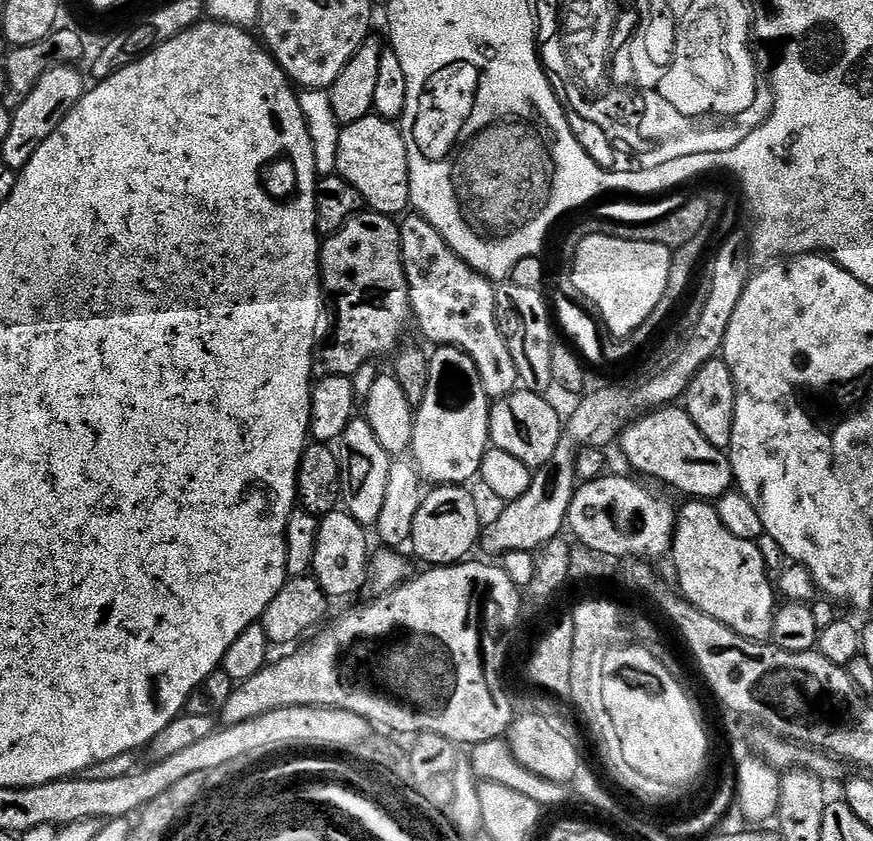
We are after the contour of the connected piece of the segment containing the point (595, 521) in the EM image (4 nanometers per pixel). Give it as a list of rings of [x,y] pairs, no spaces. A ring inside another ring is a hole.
[[[603,474],[596,480],[583,481],[577,487],[570,502],[566,528],[576,535],[575,541],[580,546],[599,555],[633,556],[631,559],[636,562],[657,562],[671,553],[677,505],[659,500],[650,489],[639,484],[639,479],[636,480]]]

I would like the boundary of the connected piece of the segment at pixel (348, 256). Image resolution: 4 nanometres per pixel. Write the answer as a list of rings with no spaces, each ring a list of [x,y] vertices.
[[[361,210],[355,216],[343,224],[333,236],[327,237],[320,246],[320,283],[327,299],[330,301],[330,312],[332,308],[332,333],[328,336],[328,341],[321,343],[314,353],[314,372],[317,377],[322,376],[350,376],[355,374],[364,363],[375,361],[380,356],[395,353],[400,348],[405,339],[404,331],[413,319],[412,307],[410,306],[410,294],[408,293],[408,283],[404,273],[404,263],[402,262],[402,246],[400,245],[400,225],[391,216],[384,216],[380,212],[371,210]]]

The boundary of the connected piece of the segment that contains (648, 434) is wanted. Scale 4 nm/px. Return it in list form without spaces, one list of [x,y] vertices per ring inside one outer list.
[[[662,407],[633,420],[620,436],[619,446],[625,458],[641,472],[641,477],[653,476],[677,488],[684,498],[716,502],[719,496],[733,491],[731,459],[702,438],[702,430],[694,426],[690,414],[683,407]]]

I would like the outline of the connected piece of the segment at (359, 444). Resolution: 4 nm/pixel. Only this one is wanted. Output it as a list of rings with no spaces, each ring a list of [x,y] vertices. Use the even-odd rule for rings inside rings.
[[[354,418],[346,426],[338,441],[338,457],[343,511],[350,513],[365,530],[371,529],[378,522],[378,514],[382,514],[393,457],[382,450],[374,430],[370,430],[368,421],[363,418]]]

